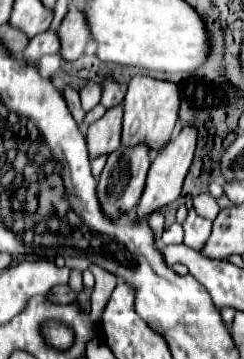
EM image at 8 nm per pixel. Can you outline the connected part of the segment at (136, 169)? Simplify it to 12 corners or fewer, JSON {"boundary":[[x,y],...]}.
{"boundary":[[121,145],[109,153],[97,187],[105,215],[137,207],[151,149]]}

